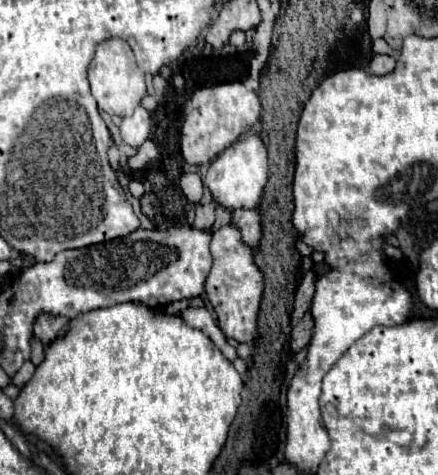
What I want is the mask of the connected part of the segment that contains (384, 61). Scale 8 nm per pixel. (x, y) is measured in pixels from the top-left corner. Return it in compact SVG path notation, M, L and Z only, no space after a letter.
M375 56L369 64L369 72L375 76L385 76L395 70L395 58L393 56Z

